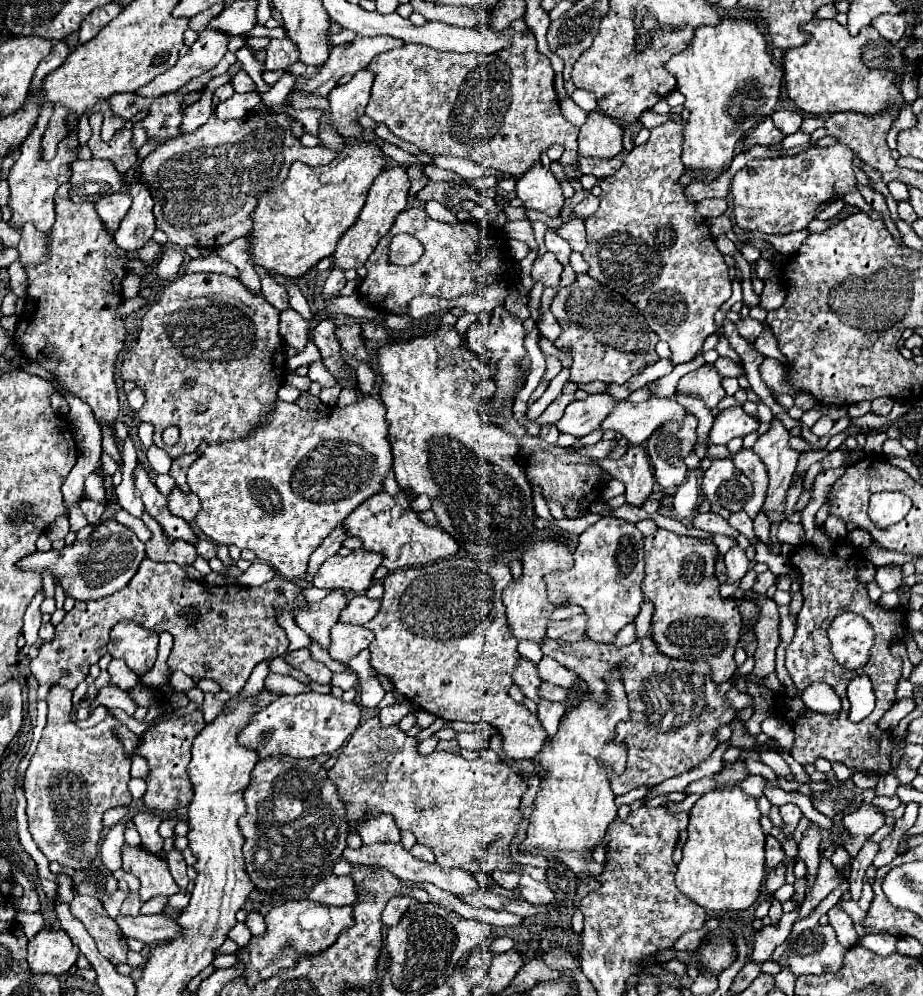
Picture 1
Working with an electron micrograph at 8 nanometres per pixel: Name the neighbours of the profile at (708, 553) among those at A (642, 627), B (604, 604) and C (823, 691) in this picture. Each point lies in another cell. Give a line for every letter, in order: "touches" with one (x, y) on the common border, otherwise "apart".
A: touches (651, 615)
B: touches (645, 569)
C: apart

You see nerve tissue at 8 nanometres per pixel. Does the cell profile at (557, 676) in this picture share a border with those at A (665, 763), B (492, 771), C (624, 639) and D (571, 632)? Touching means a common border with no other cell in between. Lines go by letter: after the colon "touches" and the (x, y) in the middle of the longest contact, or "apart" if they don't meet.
A: touches (563, 664)
B: apart
C: apart
D: apart

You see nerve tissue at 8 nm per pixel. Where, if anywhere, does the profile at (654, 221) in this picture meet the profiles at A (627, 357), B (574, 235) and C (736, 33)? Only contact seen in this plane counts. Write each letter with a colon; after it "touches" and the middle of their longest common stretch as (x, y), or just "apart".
A: touches (628, 301)
B: touches (585, 236)
C: touches (683, 145)

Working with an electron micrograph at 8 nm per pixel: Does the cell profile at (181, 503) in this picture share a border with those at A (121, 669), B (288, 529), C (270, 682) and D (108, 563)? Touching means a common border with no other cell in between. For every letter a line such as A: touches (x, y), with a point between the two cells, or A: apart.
A: apart
B: touches (199, 500)
C: apart
D: apart

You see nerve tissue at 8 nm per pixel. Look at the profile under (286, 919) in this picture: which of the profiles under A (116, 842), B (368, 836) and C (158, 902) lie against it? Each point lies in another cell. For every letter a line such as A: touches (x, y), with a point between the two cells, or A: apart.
A: apart
B: apart
C: apart

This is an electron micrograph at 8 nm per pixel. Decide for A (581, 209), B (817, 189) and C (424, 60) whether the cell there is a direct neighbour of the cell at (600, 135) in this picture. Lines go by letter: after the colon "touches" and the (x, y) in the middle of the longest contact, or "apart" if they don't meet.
A: apart
B: apart
C: touches (577, 143)

